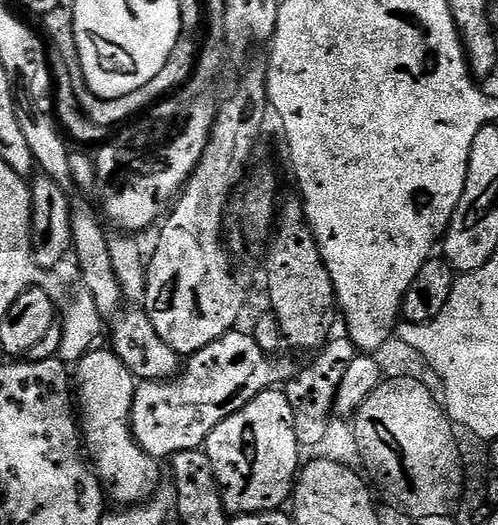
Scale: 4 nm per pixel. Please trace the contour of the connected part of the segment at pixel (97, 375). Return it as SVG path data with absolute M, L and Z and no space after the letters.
M106 348L87 352L78 361L74 372L74 392L78 397L82 440L94 461L94 471L100 477L105 497L111 503L113 500L116 506L145 503L155 493L152 491L160 480L161 465L142 450L132 433L132 403L137 383L136 377L126 370L115 352Z

